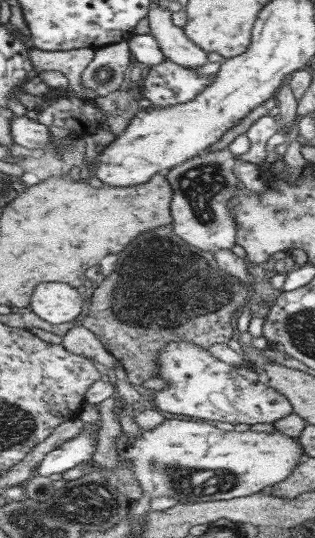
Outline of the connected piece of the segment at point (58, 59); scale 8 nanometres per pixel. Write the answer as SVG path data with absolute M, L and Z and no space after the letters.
M36 47L31 49L33 65L36 70L59 71L67 78L66 91L79 99L90 99L80 88L84 70L95 58L95 48L71 49L70 51L44 51Z

